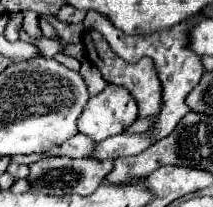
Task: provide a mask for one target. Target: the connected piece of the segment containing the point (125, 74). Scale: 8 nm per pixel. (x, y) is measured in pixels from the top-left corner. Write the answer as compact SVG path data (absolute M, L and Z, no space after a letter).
M87 30L85 32L85 38L83 38L83 44L87 48L87 56L89 60L101 70L103 78L111 84L119 84L119 86L125 86L127 90L131 90L131 94L135 96L135 100L139 102L139 118L143 116L149 116L149 114L159 114L161 106L163 106L163 86L159 82L159 76L157 76L157 70L155 70L155 64L151 62L151 58L141 58L137 64L129 64L125 62L123 58L119 58L111 46L107 44L107 40L97 32L97 30Z

